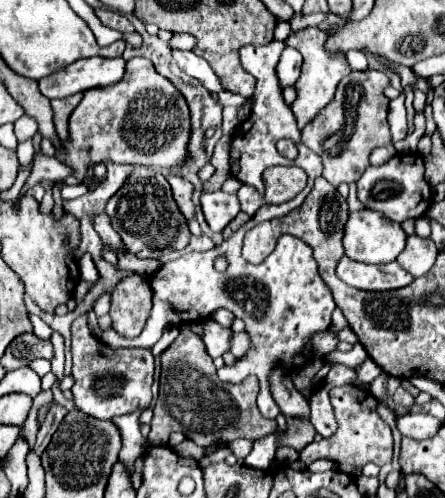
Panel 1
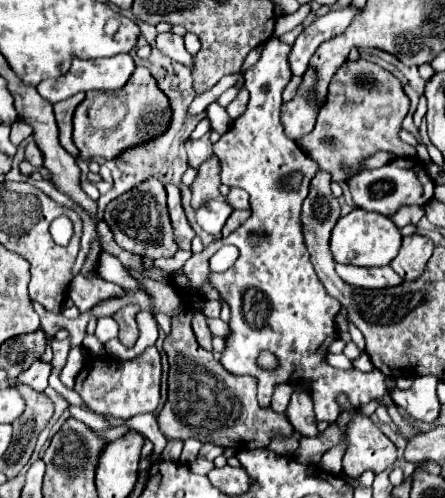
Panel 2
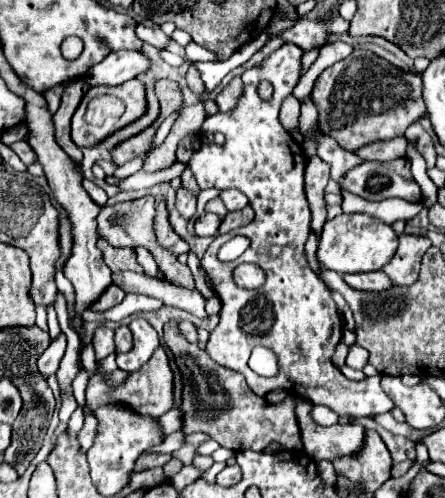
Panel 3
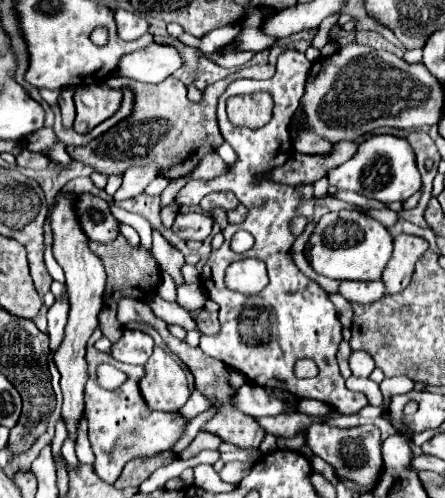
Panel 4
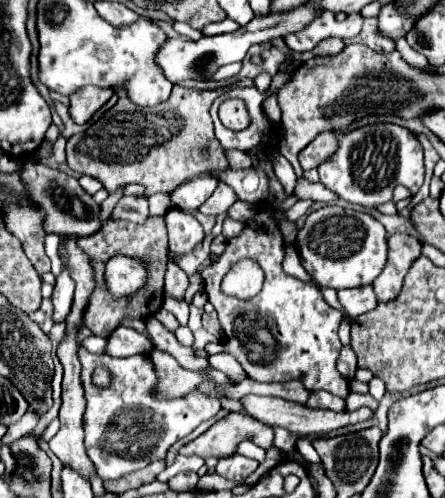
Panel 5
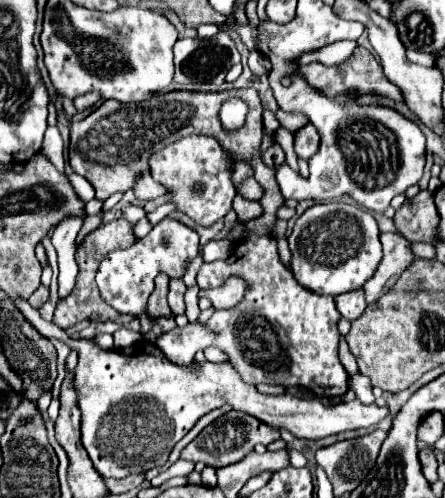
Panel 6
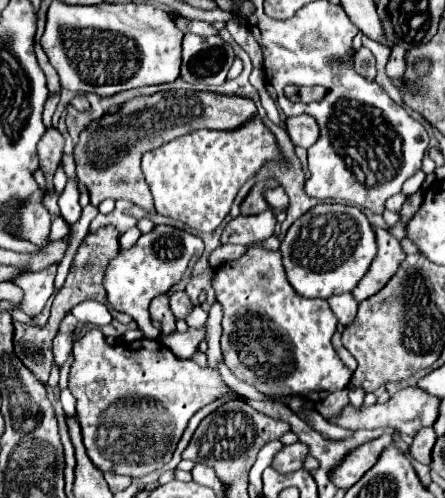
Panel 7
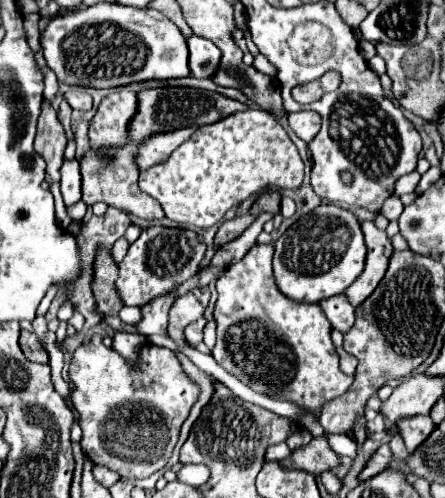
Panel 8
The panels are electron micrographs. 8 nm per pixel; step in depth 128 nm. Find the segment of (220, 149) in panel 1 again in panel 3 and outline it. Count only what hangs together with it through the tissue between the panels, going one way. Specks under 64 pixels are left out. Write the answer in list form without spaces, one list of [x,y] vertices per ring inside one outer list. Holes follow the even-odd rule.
[[[180,188],[176,194],[176,208],[182,216],[194,216],[196,214],[196,196]]]

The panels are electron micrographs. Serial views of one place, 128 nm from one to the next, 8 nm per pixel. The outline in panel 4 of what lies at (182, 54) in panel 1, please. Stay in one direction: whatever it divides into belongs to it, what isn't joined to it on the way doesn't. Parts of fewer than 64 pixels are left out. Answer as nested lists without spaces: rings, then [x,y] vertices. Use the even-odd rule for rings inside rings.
[[[122,8],[114,10],[114,20],[116,20],[118,36],[122,40],[136,40],[136,38],[140,38],[148,30],[148,22],[144,18],[140,18],[134,12],[122,10]]]

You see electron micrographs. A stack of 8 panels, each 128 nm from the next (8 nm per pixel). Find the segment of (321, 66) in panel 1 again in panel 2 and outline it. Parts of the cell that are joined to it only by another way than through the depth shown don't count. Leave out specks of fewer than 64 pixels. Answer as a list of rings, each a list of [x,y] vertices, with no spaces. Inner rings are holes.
[[[306,70],[304,72],[304,82],[298,88],[298,94],[282,104],[282,126],[284,132],[290,140],[300,140],[302,136],[310,134],[316,122],[316,112],[318,112],[318,104],[314,100],[310,100],[312,96],[312,86],[316,84],[316,74],[314,70]]]

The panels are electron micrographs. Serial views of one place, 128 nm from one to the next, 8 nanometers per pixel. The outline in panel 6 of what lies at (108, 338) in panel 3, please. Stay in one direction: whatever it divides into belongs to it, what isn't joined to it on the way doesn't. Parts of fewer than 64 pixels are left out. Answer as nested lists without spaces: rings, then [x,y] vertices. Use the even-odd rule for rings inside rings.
[[[18,296],[14,298],[14,304],[42,336],[58,338],[68,344],[70,350],[78,352],[74,390],[82,412],[82,444],[94,468],[104,478],[126,478],[130,474],[164,466],[174,444],[184,438],[198,418],[224,404],[230,404],[234,410],[248,412],[272,428],[286,428],[294,436],[310,440],[346,430],[372,428],[388,416],[388,406],[364,406],[358,400],[326,406],[314,396],[266,396],[252,384],[240,380],[240,375],[229,362],[204,361],[178,366],[148,340],[122,350],[102,350],[94,340],[70,338],[54,322],[42,320],[38,310],[32,308],[26,298]]]

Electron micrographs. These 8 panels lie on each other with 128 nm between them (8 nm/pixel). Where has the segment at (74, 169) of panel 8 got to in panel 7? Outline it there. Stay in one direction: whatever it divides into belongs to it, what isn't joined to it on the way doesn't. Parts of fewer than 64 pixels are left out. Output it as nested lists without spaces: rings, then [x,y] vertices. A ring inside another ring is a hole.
[[[68,178],[68,184],[64,188],[64,192],[60,194],[60,214],[64,216],[66,222],[74,224],[78,218],[80,218],[80,204],[78,204],[78,198],[80,198],[80,190],[78,190],[78,182],[76,178]]]

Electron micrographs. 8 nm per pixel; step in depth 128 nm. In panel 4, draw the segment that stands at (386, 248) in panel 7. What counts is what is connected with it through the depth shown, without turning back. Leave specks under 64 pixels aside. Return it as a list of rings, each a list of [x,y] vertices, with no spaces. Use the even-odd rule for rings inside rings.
[[[398,234],[394,238],[394,254],[382,274],[386,294],[398,294],[410,284],[416,260],[428,250],[428,242],[418,236]]]

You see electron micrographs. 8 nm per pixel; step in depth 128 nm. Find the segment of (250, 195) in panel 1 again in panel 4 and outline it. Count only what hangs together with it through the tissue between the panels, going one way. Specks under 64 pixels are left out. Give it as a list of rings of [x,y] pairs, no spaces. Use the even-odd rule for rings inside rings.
[[[212,192],[208,194],[202,202],[200,202],[200,208],[202,212],[212,212],[214,208],[222,208],[222,210],[232,210],[238,206],[238,200],[232,192]]]

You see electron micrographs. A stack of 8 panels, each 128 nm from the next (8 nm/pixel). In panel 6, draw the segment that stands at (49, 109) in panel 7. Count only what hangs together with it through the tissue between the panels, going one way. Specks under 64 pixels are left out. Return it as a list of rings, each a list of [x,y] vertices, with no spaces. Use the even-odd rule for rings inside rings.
[[[48,126],[44,135],[44,144],[42,144],[42,154],[48,154],[48,158],[52,158],[56,170],[60,170],[60,174],[64,174],[66,162],[64,162],[64,148],[62,148],[62,136],[57,126]]]

